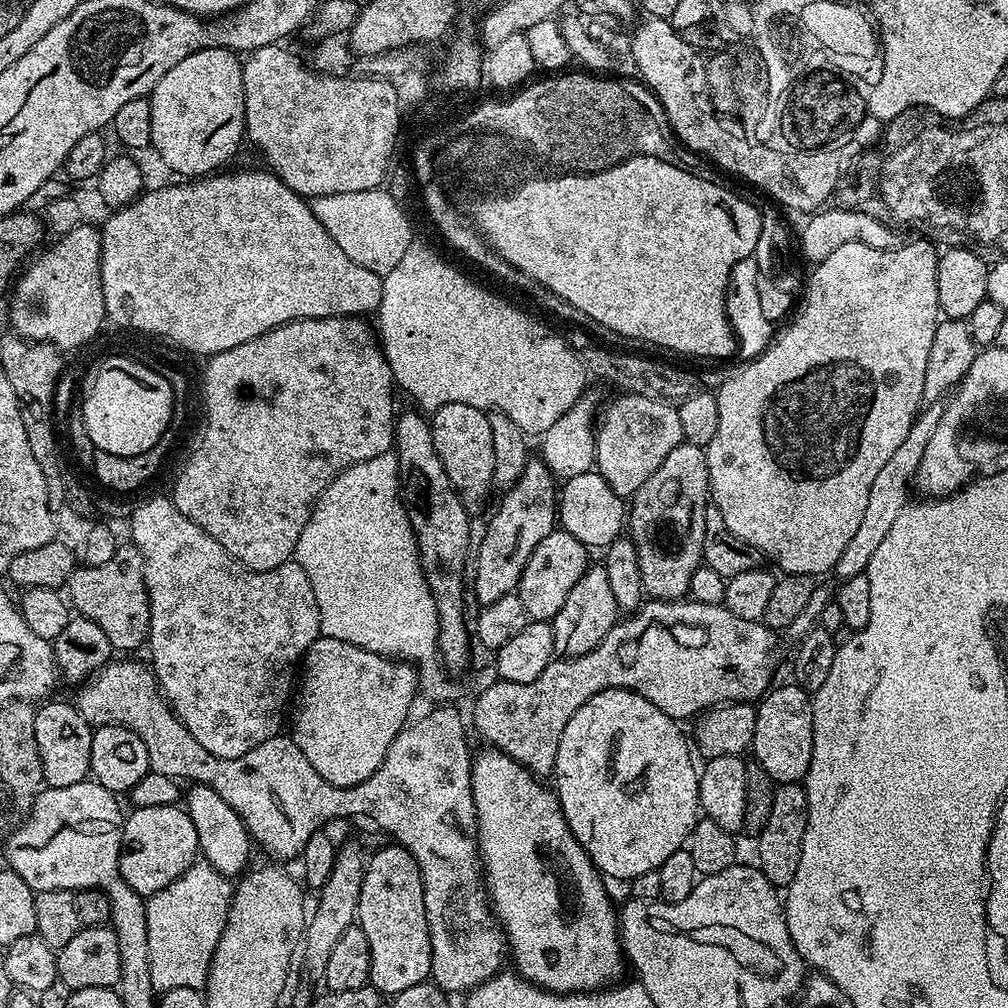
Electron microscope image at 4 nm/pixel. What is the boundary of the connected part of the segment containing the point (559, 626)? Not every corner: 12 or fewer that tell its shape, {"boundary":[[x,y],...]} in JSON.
{"boundary":[[604,565],[574,582],[550,622],[556,656],[581,656],[618,609]]}

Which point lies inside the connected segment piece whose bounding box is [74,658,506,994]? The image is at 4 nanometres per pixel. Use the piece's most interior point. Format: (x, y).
(424, 785)

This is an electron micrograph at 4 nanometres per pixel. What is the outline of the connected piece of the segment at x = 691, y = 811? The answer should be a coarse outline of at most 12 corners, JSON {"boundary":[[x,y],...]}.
{"boundary":[[625,688],[566,722],[554,791],[605,877],[687,845],[681,725]]}

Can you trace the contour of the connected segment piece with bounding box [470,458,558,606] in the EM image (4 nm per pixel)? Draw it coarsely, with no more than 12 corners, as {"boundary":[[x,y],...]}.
{"boundary":[[539,458],[474,548],[477,605],[519,589],[558,528],[558,480]]}

